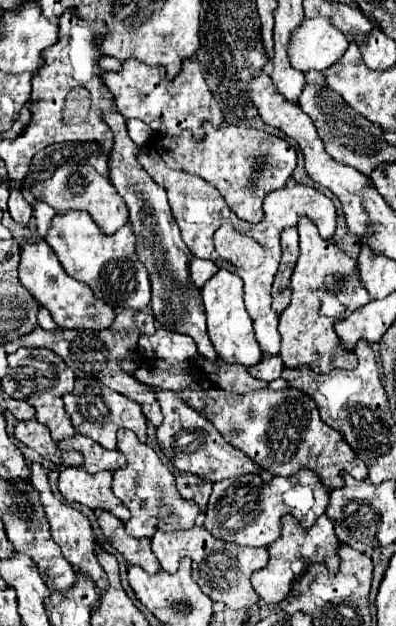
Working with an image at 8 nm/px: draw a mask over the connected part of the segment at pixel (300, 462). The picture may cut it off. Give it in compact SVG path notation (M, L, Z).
M148 361L134 371L134 377L156 389L174 391L184 403L206 417L232 447L240 449L246 457L250 457L256 465L274 477L288 477L296 475L300 469L310 469L328 489L336 489L338 481L342 485L342 473L354 475L358 479L368 477L368 467L364 461L354 455L338 431L322 423L316 403L298 389L260 389L246 395L236 395L208 385L206 381L204 385L208 389L202 389L198 379L200 371L190 363L168 365L162 361Z

